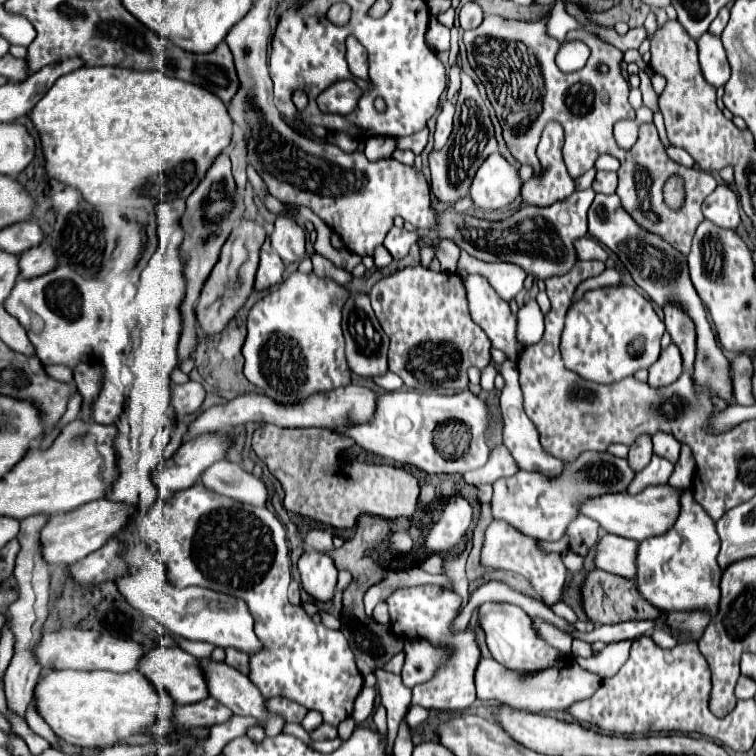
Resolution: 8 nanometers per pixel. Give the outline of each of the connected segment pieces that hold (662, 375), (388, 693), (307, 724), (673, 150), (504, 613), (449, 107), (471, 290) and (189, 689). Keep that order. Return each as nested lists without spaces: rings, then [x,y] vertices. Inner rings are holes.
[[[671,343],[667,349],[661,351],[661,357],[649,367],[649,385],[663,387],[671,385],[681,375],[681,353],[675,343]]]
[[[377,667],[373,673],[377,677],[377,685],[375,685],[377,693],[381,697],[381,703],[387,709],[387,725],[389,725],[387,745],[393,745],[399,723],[411,705],[411,689],[401,683],[399,675],[393,675],[381,667]]]
[[[309,711],[307,715],[305,715],[305,719],[301,721],[301,725],[303,725],[303,729],[307,731],[307,733],[311,733],[315,727],[319,727],[323,723],[323,719],[321,719],[321,713],[317,713],[317,711]]]
[[[669,147],[667,153],[669,153],[669,157],[673,157],[673,161],[677,161],[677,163],[681,163],[685,167],[695,167],[693,157],[685,149],[681,149],[681,147]]]
[[[483,603],[479,607],[479,625],[485,631],[485,641],[493,659],[503,665],[509,665],[509,669],[529,673],[533,669],[547,669],[549,665],[555,665],[563,657],[551,645],[545,645],[541,637],[537,639],[537,633],[533,633],[533,627],[531,627],[531,617],[517,605]]]
[[[447,99],[441,107],[441,113],[437,115],[437,125],[435,125],[435,133],[433,133],[433,139],[435,139],[435,147],[441,149],[445,145],[445,141],[449,139],[451,135],[451,129],[453,129],[453,113],[455,113],[455,107],[453,103]]]
[[[467,275],[463,279],[463,287],[467,293],[471,319],[481,329],[485,329],[485,335],[489,337],[491,347],[501,349],[507,355],[507,359],[513,359],[517,363],[517,357],[523,345],[517,343],[515,339],[517,319],[509,311],[509,305],[501,301],[497,293],[493,293],[493,289],[489,287],[489,281],[485,281],[485,277],[481,275]]]
[[[157,645],[155,649],[151,649],[149,653],[145,653],[139,661],[137,667],[149,681],[151,685],[159,691],[159,693],[167,693],[177,705],[187,705],[187,703],[197,703],[205,697],[209,697],[207,693],[207,685],[205,685],[205,677],[199,669],[199,661],[197,657],[185,653],[179,647],[161,647]]]

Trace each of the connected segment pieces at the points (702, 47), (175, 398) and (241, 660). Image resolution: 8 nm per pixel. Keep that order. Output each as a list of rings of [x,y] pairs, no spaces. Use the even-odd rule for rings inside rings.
[[[707,31],[697,39],[697,47],[699,47],[699,65],[705,81],[713,87],[723,87],[725,81],[729,81],[729,61],[725,57],[721,39]]]
[[[187,381],[183,385],[173,385],[169,407],[177,415],[195,413],[201,407],[203,399],[205,399],[205,389],[201,387],[201,383]]]
[[[225,649],[225,653],[227,653],[225,661],[229,665],[233,665],[235,669],[239,669],[241,673],[247,673],[247,663],[249,663],[249,655],[247,653],[243,653],[239,649]]]

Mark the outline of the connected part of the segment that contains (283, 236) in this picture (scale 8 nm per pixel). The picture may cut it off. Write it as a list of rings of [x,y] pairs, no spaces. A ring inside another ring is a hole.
[[[279,215],[271,233],[271,245],[285,265],[305,257],[305,229],[291,215]]]

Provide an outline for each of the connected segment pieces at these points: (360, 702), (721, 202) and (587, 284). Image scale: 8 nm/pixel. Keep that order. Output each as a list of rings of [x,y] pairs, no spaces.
[[[363,687],[359,697],[355,699],[355,709],[353,709],[353,721],[361,725],[375,709],[375,689],[373,687]]]
[[[719,185],[703,201],[703,215],[705,215],[705,219],[715,223],[717,227],[737,229],[737,225],[741,223],[737,195],[727,185]]]
[[[606,268],[601,275],[592,277],[582,282],[576,289],[571,304],[577,302],[583,294],[591,289],[619,286],[622,284],[620,273],[614,268]]]

